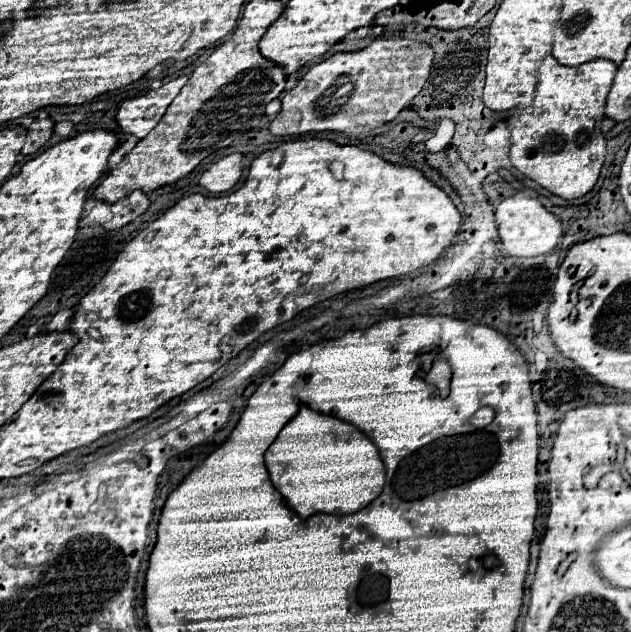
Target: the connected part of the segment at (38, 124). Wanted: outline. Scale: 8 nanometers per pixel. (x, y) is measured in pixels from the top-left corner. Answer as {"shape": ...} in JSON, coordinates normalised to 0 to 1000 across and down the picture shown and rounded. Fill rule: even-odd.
{"shape":[[[55,187],[43,206],[43,222],[40,222],[33,241],[40,247],[62,241],[71,231],[71,225],[81,218],[81,212],[84,212],[84,190],[81,187]]]}

